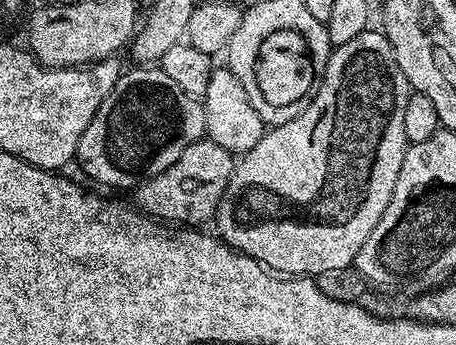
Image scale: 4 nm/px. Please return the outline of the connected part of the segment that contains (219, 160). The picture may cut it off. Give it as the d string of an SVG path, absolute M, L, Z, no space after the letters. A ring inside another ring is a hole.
M200 139L188 146L186 153L182 153L182 157L178 157L170 169L158 173L158 177L144 180L135 188L135 206L143 214L172 225L204 225L216 214L233 166L232 152L222 149L222 145L213 139Z

